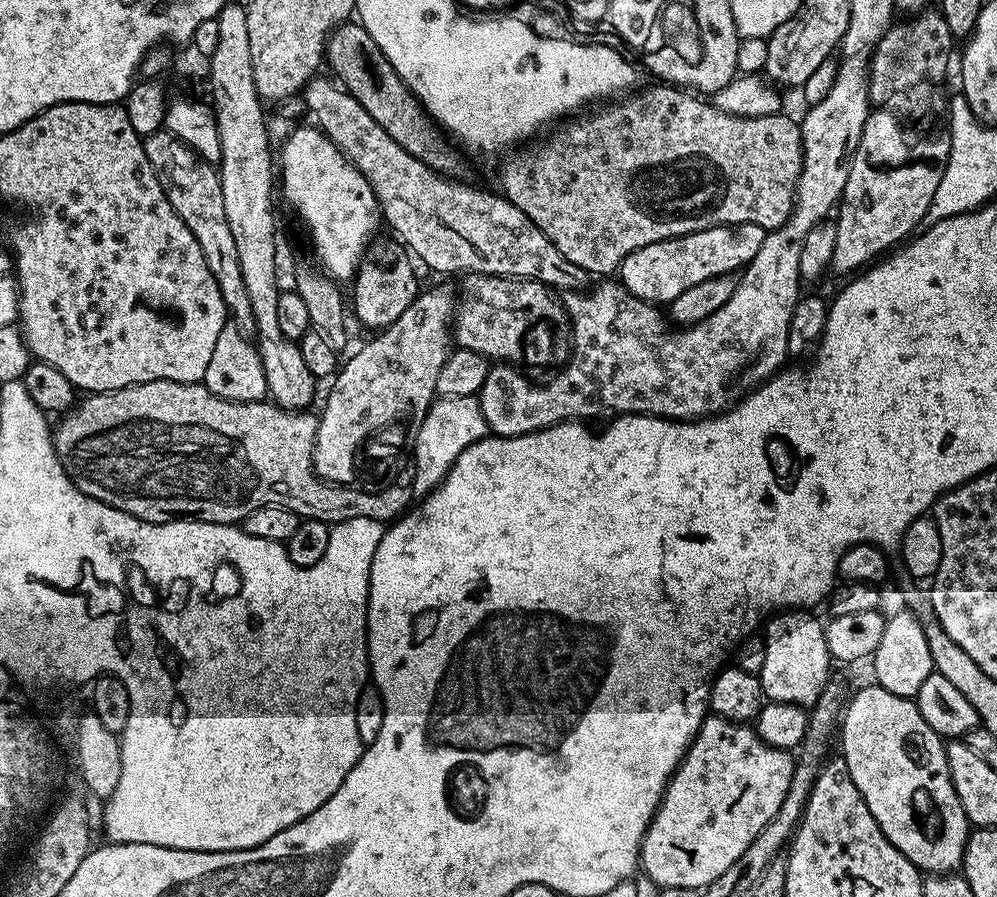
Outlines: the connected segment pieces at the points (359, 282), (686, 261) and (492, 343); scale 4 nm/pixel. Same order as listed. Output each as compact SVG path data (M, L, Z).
M395 238L380 239L373 239L369 243L351 285L352 296L350 292L351 311L353 308L357 318L371 330L390 327L422 291L422 285L416 281L416 272L412 269L413 261L408 249Z
M729 224L722 228L707 228L685 236L676 236L673 240L654 242L650 246L642 246L642 250L634 250L622 261L618 269L618 280L626 291L642 298L647 304L667 306L674 298L678 298L678 294L682 294L682 290L690 290L690 286L698 286L698 282L706 282L706 278L726 276L743 269L752 261L754 254L758 254L765 235L766 229L762 226Z
M479 274L465 275L463 280L460 296L464 299L464 305L461 308L459 305L454 312L454 340L459 347L474 350L474 354L482 354L489 362L511 364L524 370L556 370L568 363L568 357L572 355L572 323L563 303L559 299L555 300L552 297L555 295L545 285L536 280L513 280L510 276Z

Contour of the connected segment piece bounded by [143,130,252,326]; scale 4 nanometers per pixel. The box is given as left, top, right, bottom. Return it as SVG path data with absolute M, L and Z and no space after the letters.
M159 130L143 137L146 158L154 166L158 182L178 218L186 222L190 234L202 246L202 258L222 290L224 305L228 307L231 319L241 326L252 324L250 297L246 295L246 282L242 282L242 266L238 266L238 245L234 243L234 233L226 222L226 206L222 203L222 182L215 163L203 160L184 141L167 130Z

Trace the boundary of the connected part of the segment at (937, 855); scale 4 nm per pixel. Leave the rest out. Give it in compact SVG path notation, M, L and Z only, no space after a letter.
M875 682L869 685L851 693L838 728L842 758L850 770L850 778L854 778L854 786L858 786L866 806L870 806L870 814L874 814L882 834L915 868L924 874L955 873L964 863L970 825L950 778L945 741L926 726L926 718L922 718L915 699L890 694Z

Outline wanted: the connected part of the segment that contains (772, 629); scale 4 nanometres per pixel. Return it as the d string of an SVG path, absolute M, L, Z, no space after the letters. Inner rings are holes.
M780 610L767 617L762 628L766 658L758 673L762 682L764 699L768 702L786 702L802 709L809 709L818 702L822 686L833 675L834 661L826 646L824 624L808 610Z

